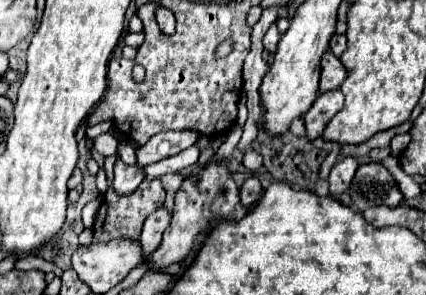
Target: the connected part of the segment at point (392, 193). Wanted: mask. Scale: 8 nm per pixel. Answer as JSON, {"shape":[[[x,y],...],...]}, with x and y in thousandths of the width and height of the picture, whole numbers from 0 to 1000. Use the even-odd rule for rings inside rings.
{"shape":[[[864,549],[850,556],[822,624],[822,671],[826,692],[854,719],[869,698],[934,698],[948,664],[934,644],[930,617],[920,610],[915,583],[892,549]]]}

